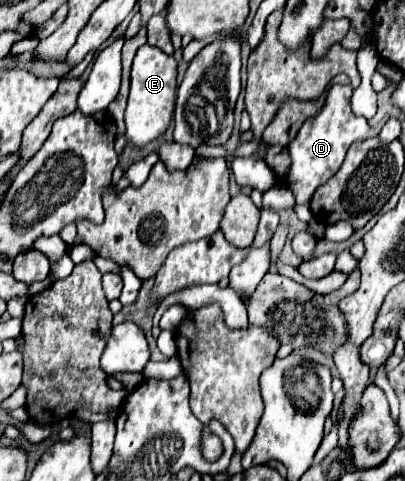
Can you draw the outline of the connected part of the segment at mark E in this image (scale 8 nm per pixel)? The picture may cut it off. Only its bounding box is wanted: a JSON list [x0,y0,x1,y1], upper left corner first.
[126,44,178,148]

